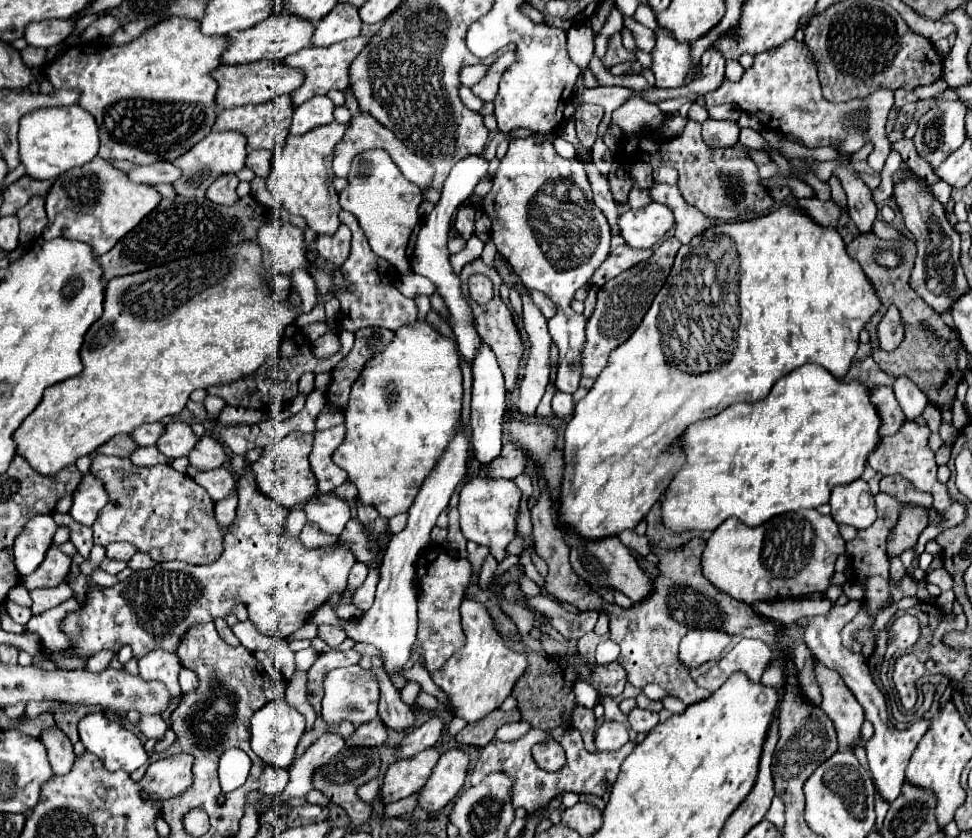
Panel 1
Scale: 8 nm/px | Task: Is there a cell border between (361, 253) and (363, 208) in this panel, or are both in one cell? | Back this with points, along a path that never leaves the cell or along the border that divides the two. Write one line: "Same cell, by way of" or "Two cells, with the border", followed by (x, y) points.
Two cells, with the border (344, 210), (356, 217), (360, 227), (366, 234), (368, 243), (371, 244), (372, 251), (380, 258)

